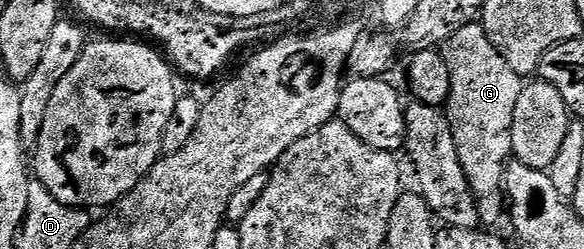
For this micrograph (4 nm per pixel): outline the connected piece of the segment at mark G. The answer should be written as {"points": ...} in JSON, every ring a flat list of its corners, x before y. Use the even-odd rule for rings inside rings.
{"points":[[479,21,458,26,447,38,448,43,442,46,442,53,450,76,450,92,446,103,448,123,452,126,454,144,458,148,458,160,466,172,470,188,476,193,481,223,492,224,488,222,496,222,506,214,506,167,512,154,512,116,520,95,522,78,514,72,514,68,510,68,510,64,506,64]]}

